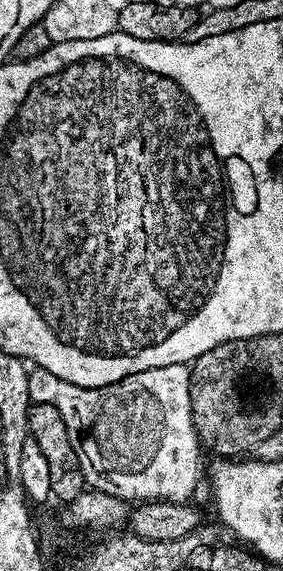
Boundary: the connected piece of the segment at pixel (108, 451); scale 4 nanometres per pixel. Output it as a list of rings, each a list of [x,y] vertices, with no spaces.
[[[166,364],[166,368],[150,368],[146,372],[134,372],[109,386],[82,388],[70,384],[54,372],[39,368],[29,369],[28,387],[33,403],[54,404],[66,420],[74,452],[78,452],[78,464],[82,464],[85,483],[93,490],[113,494],[125,500],[163,500],[188,502],[194,492],[194,484],[202,477],[200,437],[196,434],[190,408],[191,369],[185,364]]]

